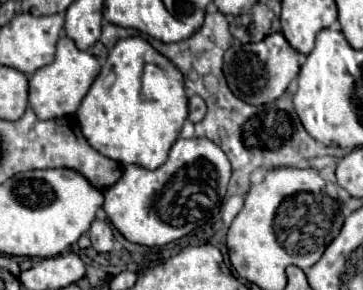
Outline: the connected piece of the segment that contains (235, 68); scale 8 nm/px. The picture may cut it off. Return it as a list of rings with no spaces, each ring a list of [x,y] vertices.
[[[273,33],[265,37],[259,43],[239,43],[235,41],[225,51],[225,65],[223,65],[225,79],[229,83],[229,89],[251,105],[265,105],[275,99],[279,99],[289,83],[299,73],[299,53],[287,43],[287,39],[281,33]]]

